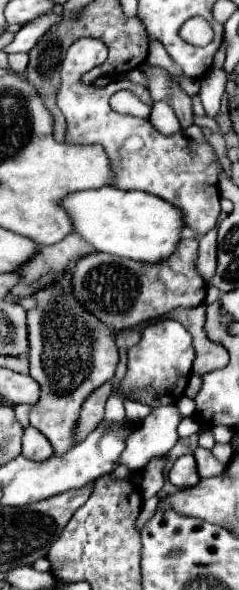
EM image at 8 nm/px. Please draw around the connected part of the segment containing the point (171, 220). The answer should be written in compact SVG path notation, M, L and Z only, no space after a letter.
M111 185L69 193L59 205L69 215L73 231L97 251L145 263L157 263L169 257L175 251L179 231L185 225L181 211L161 197L145 191L123 191Z

